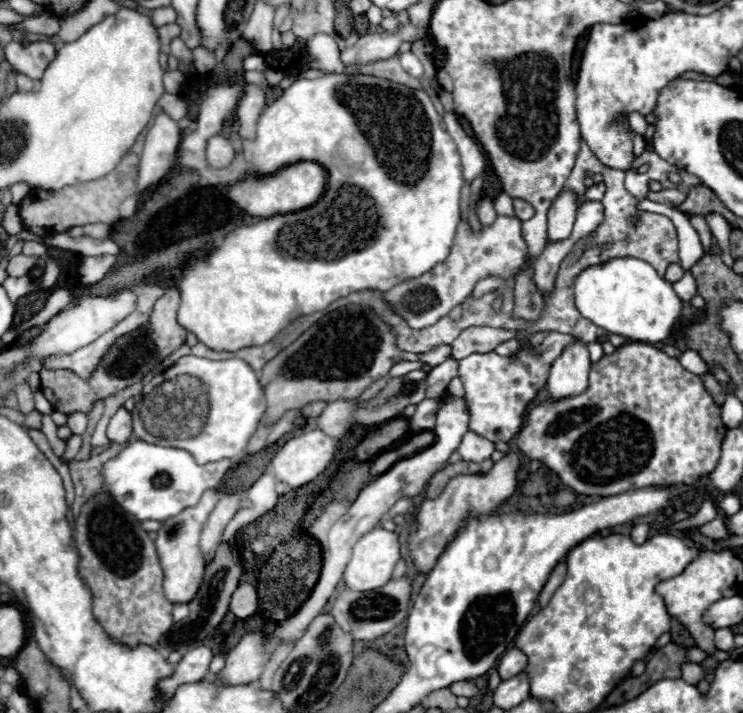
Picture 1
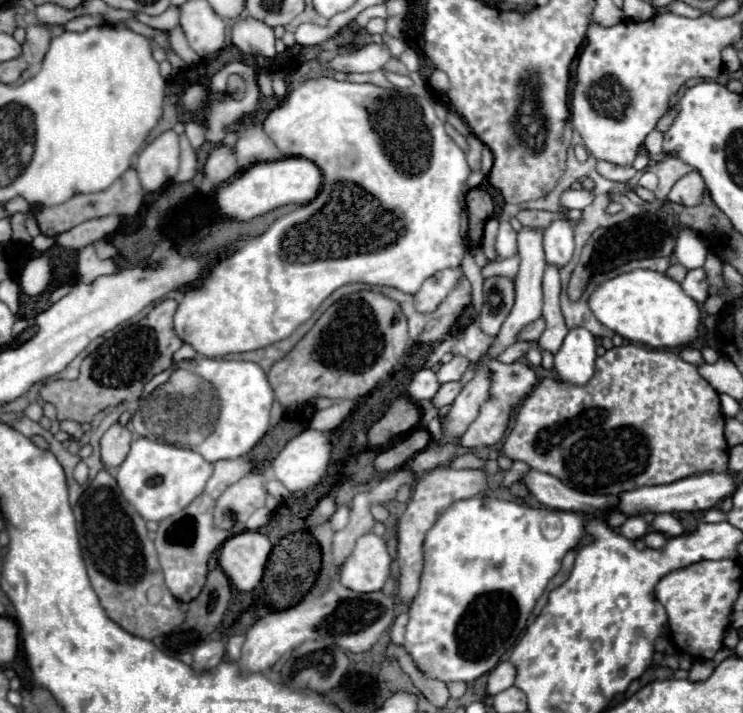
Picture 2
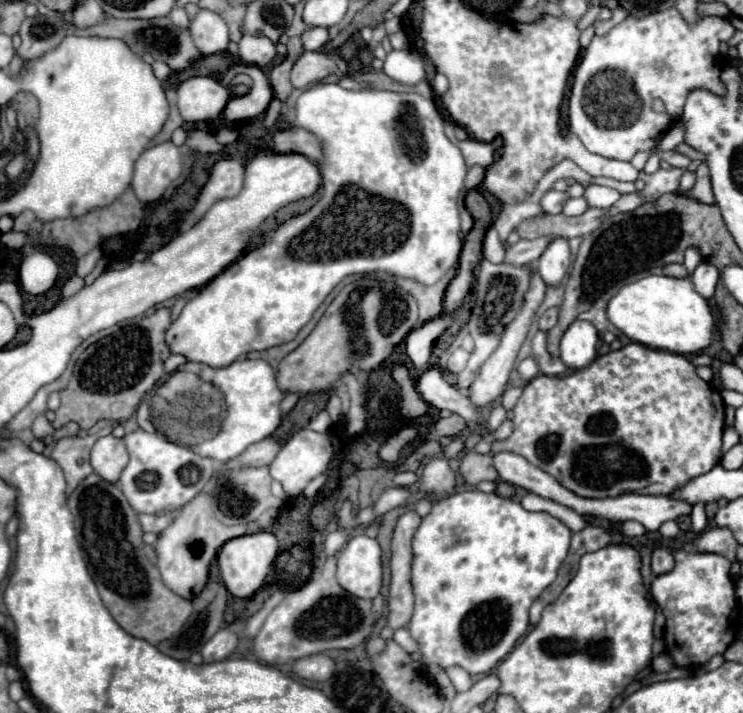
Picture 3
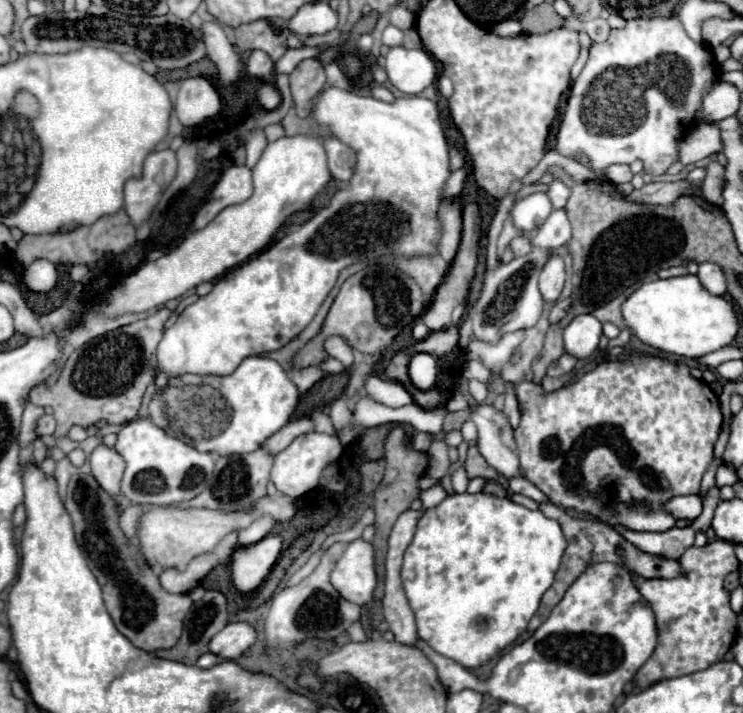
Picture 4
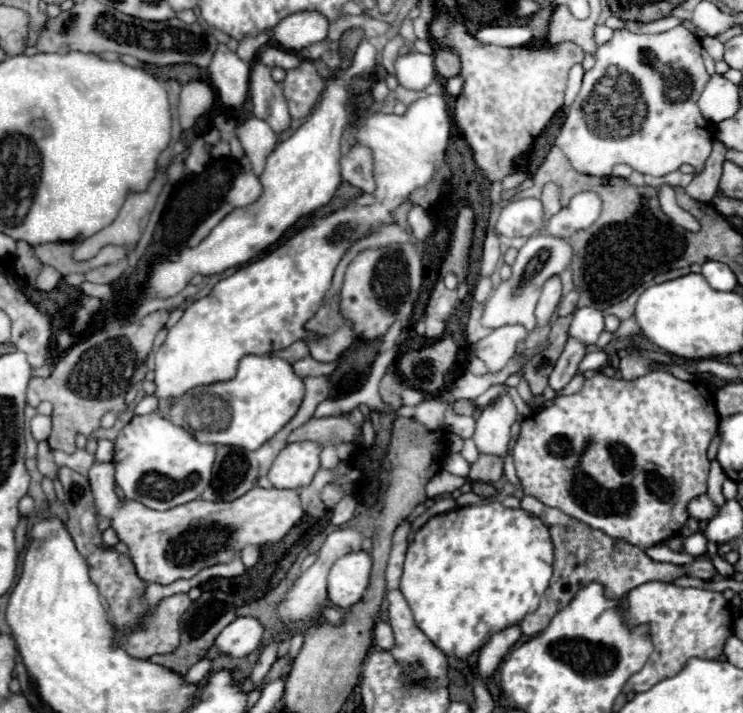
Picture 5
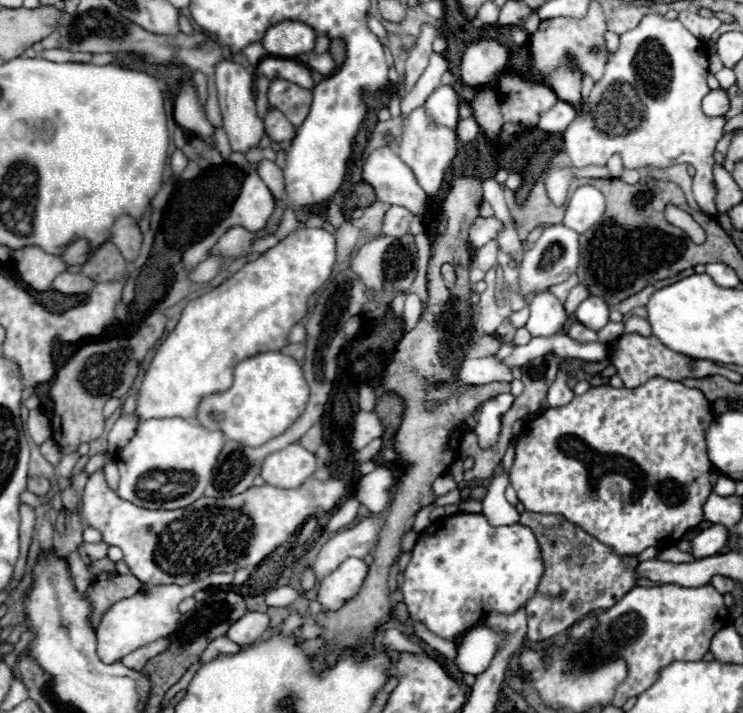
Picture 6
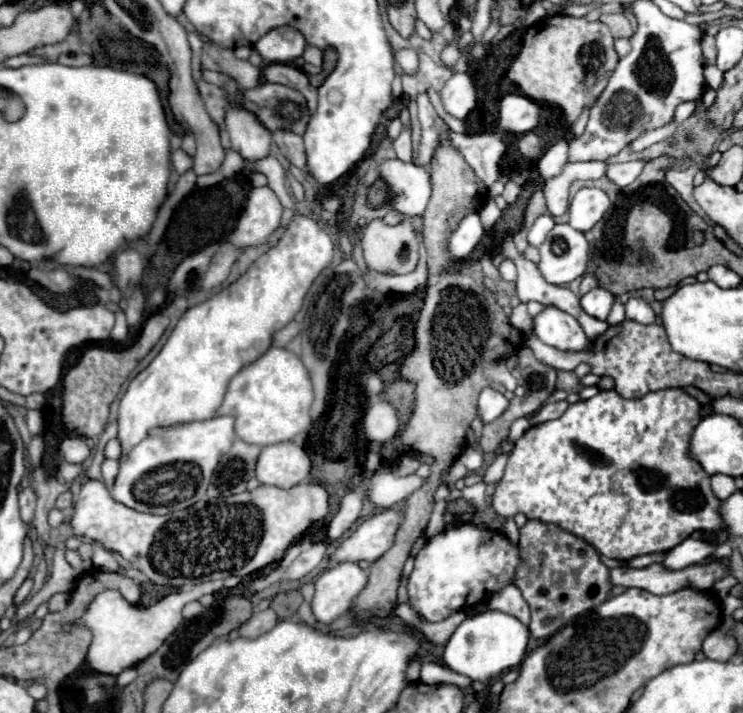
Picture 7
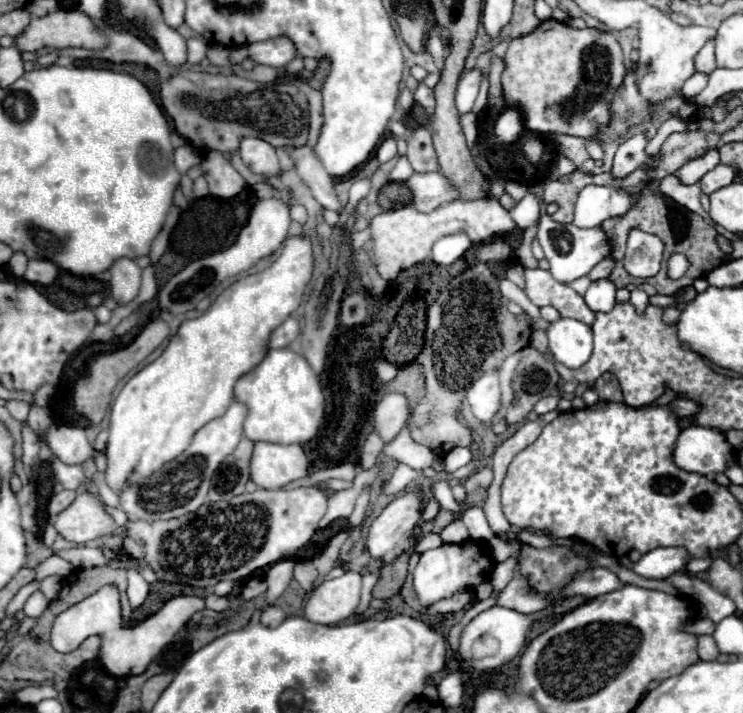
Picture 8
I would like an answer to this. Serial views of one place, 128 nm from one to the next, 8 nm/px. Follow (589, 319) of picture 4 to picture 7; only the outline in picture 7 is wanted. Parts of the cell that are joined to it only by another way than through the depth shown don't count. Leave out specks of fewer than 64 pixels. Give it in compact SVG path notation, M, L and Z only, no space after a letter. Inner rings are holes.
M594 288L580 300L580 306L584 308L584 312L598 320L608 318L612 304L614 304L614 296L610 292L606 292L604 288Z

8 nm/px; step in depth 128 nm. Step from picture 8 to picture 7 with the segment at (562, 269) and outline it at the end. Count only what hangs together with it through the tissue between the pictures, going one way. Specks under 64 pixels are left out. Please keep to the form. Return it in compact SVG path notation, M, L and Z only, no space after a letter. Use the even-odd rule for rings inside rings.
M556 224L540 246L540 262L536 266L546 282L562 286L586 272L588 250L590 246L582 232L568 224Z

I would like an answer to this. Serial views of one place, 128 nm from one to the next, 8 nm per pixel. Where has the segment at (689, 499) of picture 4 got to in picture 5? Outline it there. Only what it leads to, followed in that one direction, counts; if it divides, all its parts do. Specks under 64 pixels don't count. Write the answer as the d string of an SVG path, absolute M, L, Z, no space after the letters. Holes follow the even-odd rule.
M706 494L690 500L688 506L686 506L686 510L688 510L688 516L692 516L696 520L710 520L718 512L718 508L712 504L712 500Z

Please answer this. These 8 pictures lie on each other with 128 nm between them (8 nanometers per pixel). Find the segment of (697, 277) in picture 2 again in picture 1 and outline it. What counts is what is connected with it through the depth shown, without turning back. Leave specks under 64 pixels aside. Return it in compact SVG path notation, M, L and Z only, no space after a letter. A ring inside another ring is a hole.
M686 272L686 274L684 274L678 282L674 282L672 286L674 286L674 292L678 294L678 298L680 298L682 302L690 302L690 300L696 296L696 282L694 282L694 278L692 278L690 272Z

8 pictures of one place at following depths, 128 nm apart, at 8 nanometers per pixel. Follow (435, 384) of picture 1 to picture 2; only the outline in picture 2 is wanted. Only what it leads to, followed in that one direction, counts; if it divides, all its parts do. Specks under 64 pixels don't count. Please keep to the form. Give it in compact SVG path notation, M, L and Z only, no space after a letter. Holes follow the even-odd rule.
M454 356L448 364L442 364L440 370L436 372L440 382L452 382L452 380L460 380L460 376L466 372L466 368L470 366L470 362L462 356Z

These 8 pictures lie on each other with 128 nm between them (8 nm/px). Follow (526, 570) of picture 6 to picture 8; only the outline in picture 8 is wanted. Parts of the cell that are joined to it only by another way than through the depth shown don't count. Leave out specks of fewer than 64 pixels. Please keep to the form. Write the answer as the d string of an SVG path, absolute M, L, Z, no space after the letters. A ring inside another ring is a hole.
M466 540L462 544L442 544L440 548L426 550L420 554L420 560L414 568L414 590L416 590L418 602L424 608L428 608L442 598L454 596L456 592L474 590L482 582L490 580L494 564L496 562L490 556L488 548L474 540Z

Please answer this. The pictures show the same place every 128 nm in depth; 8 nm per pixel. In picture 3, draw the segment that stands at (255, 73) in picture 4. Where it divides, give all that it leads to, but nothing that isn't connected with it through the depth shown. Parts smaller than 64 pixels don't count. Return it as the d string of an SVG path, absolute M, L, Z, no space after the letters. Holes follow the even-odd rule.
M242 34L238 42L238 54L246 64L256 64L256 66L266 66L272 62L276 56L276 46L270 38L266 36L252 36L252 34Z

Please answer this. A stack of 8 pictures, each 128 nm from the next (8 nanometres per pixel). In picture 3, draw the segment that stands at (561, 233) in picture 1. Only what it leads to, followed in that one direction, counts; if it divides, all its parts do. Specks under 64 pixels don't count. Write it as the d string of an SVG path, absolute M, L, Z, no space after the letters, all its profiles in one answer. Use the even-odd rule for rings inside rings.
M560 236L546 246L546 250L536 262L536 268L548 286L556 286L566 276L568 266L570 266L570 244L566 238Z

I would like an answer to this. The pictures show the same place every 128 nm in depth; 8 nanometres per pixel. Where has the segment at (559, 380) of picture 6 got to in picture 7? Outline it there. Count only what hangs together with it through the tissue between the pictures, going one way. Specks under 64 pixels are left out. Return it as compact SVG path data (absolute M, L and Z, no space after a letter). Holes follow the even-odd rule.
M560 400L560 402L546 402L542 406L542 410L538 410L532 418L530 418L530 424L536 426L540 422L546 422L546 420L554 420L554 418L560 418L568 408L568 402L566 400Z

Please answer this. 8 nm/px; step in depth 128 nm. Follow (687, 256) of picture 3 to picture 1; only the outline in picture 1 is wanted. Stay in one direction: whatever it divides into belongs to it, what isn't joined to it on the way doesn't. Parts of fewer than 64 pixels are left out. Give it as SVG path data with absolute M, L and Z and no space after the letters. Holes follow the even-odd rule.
M648 198L640 202L640 208L642 210L648 210L648 212L658 212L658 214L664 214L668 218L672 218L676 230L678 230L678 242L680 242L680 266L684 270L690 270L702 256L704 256L704 248L700 244L700 238L698 238L698 232L692 228L688 216L676 208L670 208L666 204L656 204L656 202L650 202Z

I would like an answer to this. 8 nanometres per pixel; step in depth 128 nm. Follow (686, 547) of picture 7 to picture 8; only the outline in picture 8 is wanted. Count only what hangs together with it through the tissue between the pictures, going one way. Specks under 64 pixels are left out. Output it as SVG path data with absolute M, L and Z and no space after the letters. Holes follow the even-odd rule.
M656 548L656 550L648 552L648 554L644 554L644 556L640 558L640 562L630 562L626 556L620 558L620 560L622 560L622 564L624 564L626 568L634 570L636 574L640 574L640 576L644 576L644 578L668 578L670 574L680 572L680 570L686 566L686 562L690 560L690 556L686 556L686 548Z

